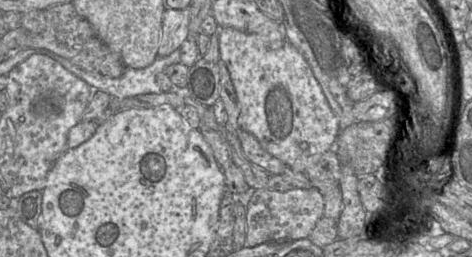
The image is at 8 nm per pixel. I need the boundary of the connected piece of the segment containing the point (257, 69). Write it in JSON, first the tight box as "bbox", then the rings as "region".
{"bbox":[219,27,340,172],"region":[[[223,27],[219,34],[219,53],[239,99],[239,126],[251,133],[266,151],[288,167],[305,172],[324,152],[334,148],[340,133],[339,121],[307,60],[286,38]]]}

